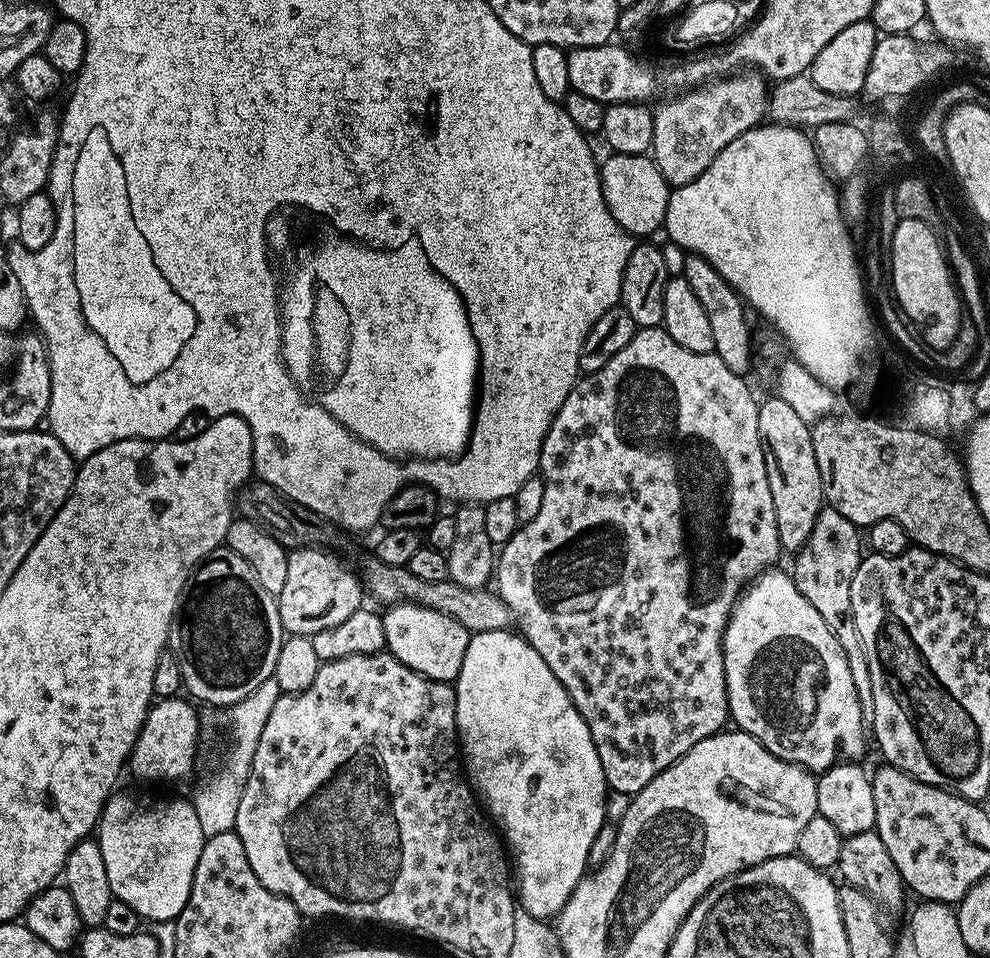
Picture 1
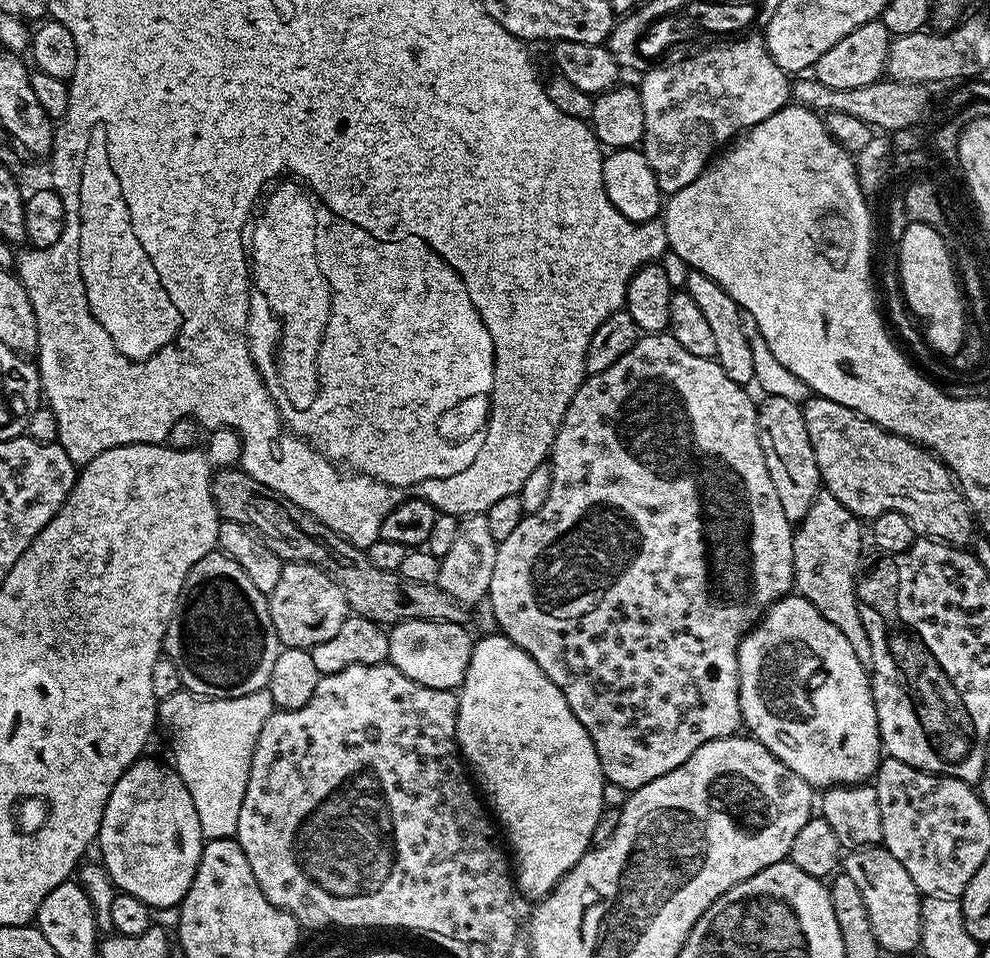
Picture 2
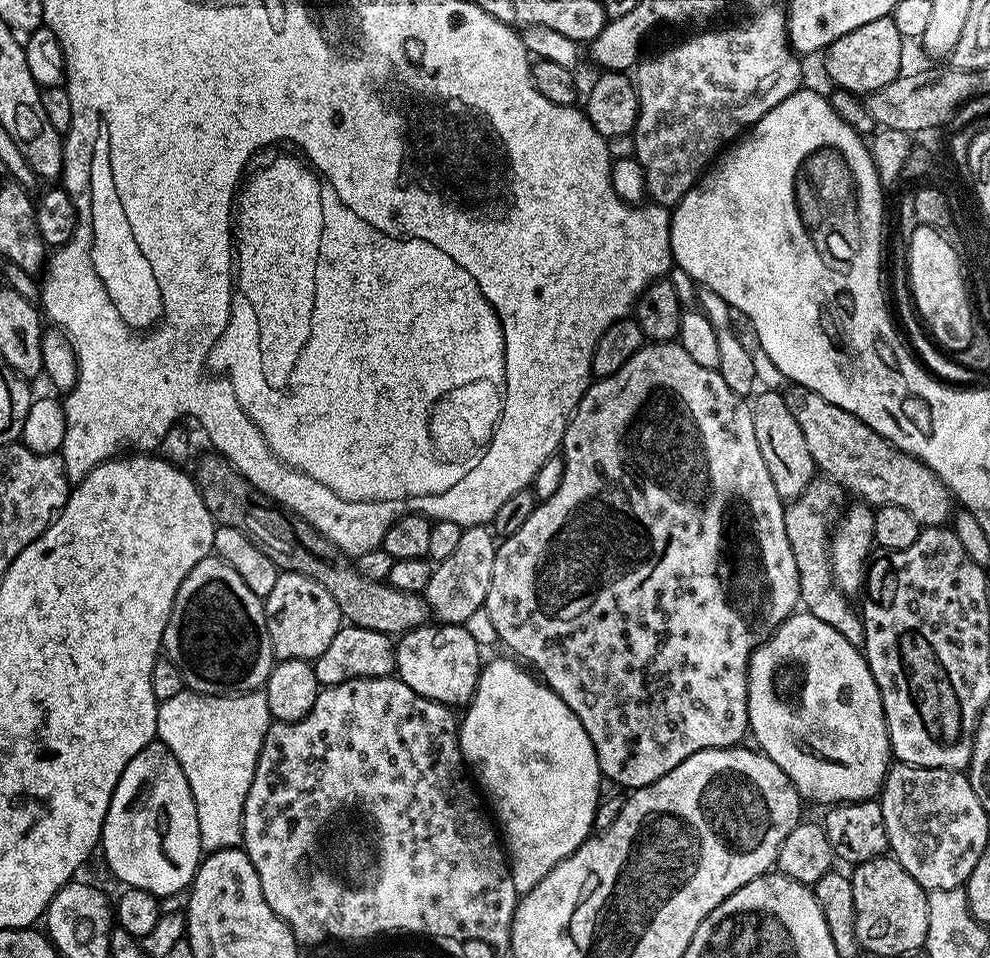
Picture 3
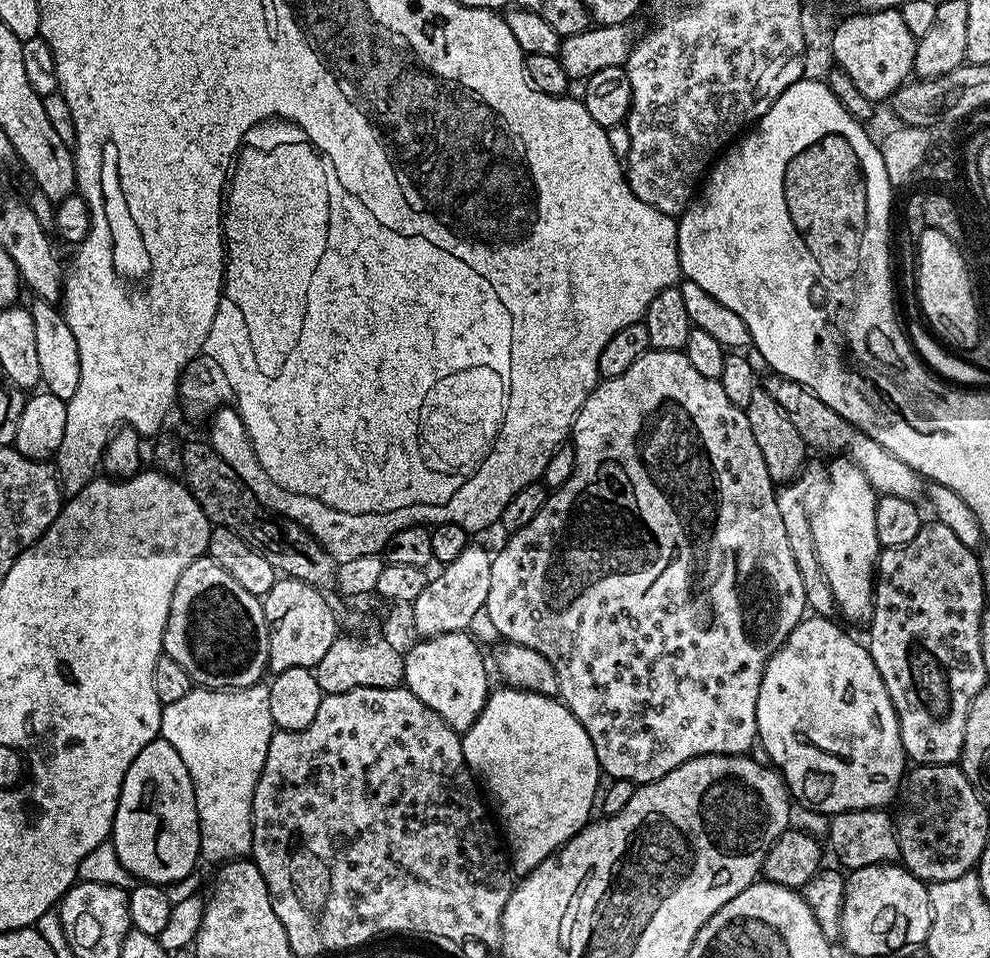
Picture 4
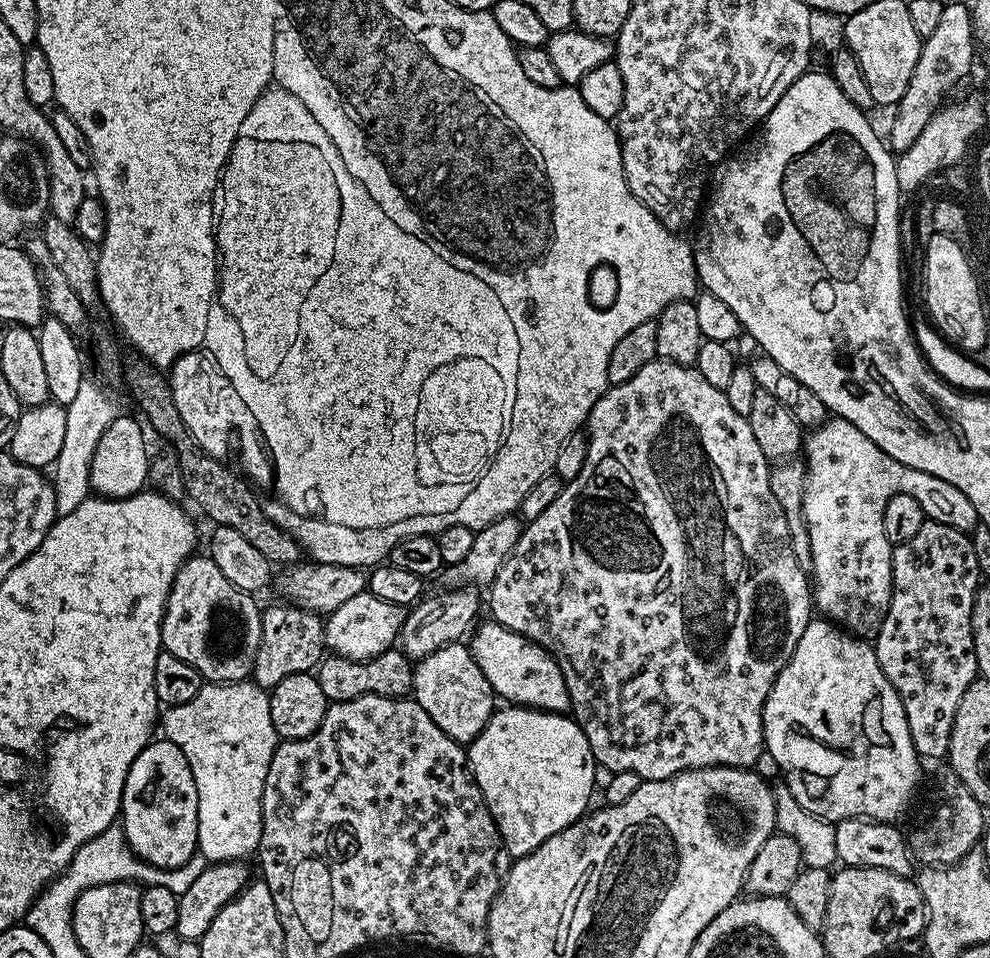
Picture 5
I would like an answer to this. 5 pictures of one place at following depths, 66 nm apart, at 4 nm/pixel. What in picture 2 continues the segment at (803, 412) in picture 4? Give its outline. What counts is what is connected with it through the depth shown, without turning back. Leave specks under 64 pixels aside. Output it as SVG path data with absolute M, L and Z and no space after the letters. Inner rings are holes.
M809 395L802 407L823 487L846 510L858 518L897 512L914 526L917 537L953 546L967 545L967 540L973 539L974 513L968 507L968 499L935 451L888 432L825 396Z

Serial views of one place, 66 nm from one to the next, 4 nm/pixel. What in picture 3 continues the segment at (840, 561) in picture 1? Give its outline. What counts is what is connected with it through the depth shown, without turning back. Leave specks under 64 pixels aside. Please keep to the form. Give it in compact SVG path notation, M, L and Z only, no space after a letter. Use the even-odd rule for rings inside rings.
M827 478L812 479L800 497L785 503L786 538L790 538L790 550L794 550L794 566L798 566L803 611L826 622L826 626L834 626L842 638L849 640L854 647L863 649L864 621L861 613L852 609L852 604L848 601L851 600L849 593L843 592L838 586L832 569L832 529L836 527L845 504L846 493L840 485Z

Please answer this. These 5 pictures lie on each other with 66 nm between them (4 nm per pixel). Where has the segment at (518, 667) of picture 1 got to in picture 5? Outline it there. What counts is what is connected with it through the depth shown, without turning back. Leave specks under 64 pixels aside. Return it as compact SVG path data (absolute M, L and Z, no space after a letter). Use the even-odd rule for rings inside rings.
M519 706L501 707L493 712L482 734L467 745L466 751L472 776L484 796L509 857L519 858L538 850L546 838L566 830L566 826L589 811L588 803L596 788L597 762L590 750L590 742L586 742L584 729L576 725L571 715Z

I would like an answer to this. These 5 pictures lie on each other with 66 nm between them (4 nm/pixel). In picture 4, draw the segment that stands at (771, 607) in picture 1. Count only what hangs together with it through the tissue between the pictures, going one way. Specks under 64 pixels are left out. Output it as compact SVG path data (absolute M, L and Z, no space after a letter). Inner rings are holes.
M812 614L801 620L798 626L794 626L794 630L786 638L783 646L766 662L762 684L758 686L758 710L756 711L756 735L759 747L764 747L765 754L769 756L767 759L782 773L791 799L806 808L824 813L829 818L850 810L887 809L897 799L901 783L906 775L906 757L902 746L900 723L894 706L890 702L890 694L882 682L882 674L878 674L878 666L874 666L874 658L869 654L867 647L861 641L859 644L854 637L847 636L835 624L836 622L835 619Z

